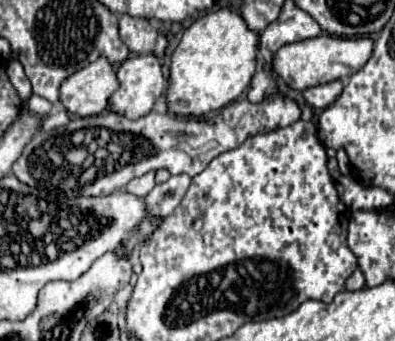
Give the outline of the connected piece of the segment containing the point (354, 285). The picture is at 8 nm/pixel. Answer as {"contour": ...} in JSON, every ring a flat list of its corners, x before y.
{"contour":[[357,269,357,271,353,271,353,275,347,279,347,291,359,291,359,289,363,289,365,287,365,277,363,277,363,273]]}

